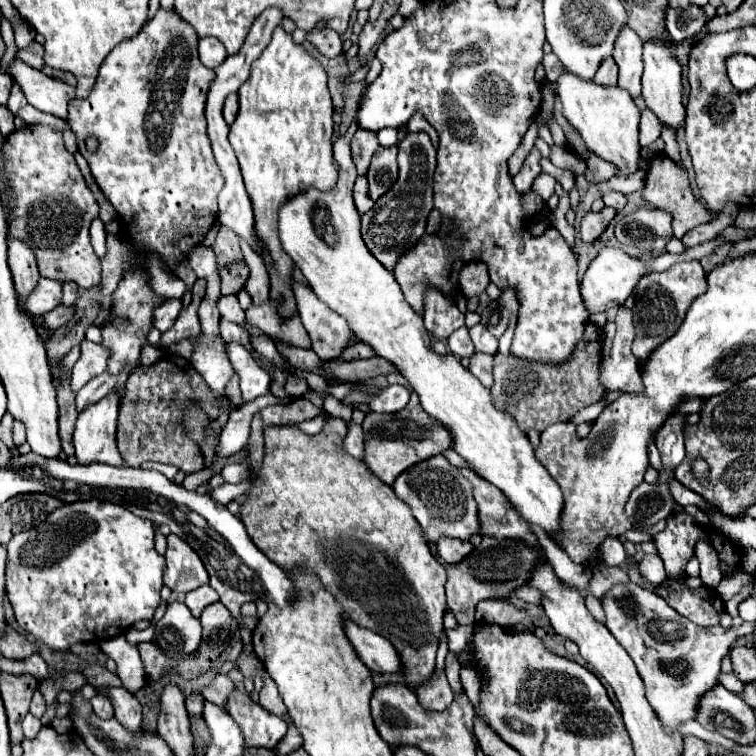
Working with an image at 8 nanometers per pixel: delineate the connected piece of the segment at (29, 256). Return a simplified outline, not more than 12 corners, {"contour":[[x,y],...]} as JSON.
{"contour":[[9,239],[9,267],[17,299],[37,287],[41,275],[33,251]]}

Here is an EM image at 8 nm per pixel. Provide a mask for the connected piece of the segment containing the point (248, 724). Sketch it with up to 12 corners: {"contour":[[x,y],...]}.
{"contour":[[233,689],[223,707],[245,747],[275,749],[287,723]]}

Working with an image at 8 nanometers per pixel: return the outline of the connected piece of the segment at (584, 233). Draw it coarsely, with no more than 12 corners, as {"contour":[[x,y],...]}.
{"contour":[[605,207],[581,221],[581,239],[593,243],[617,215]]}

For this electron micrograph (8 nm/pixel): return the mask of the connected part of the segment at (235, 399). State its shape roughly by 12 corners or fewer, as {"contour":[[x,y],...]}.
{"contour":[[239,377],[227,385],[227,395],[235,407],[243,407],[245,401],[241,399]]}

